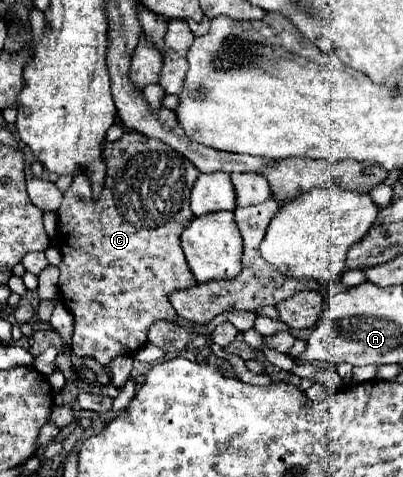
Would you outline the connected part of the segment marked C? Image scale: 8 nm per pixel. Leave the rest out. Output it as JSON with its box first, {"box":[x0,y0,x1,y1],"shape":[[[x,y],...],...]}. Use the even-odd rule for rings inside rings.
{"box":[55,131,199,367],"shape":[[[129,131],[113,143],[103,141],[101,155],[105,159],[107,173],[99,197],[93,197],[89,175],[85,175],[83,169],[77,171],[57,211],[59,233],[55,243],[63,257],[59,263],[61,303],[75,319],[71,349],[77,357],[91,355],[107,367],[113,359],[139,351],[147,343],[147,333],[153,323],[175,323],[177,313],[169,303],[169,295],[197,285],[181,247],[181,231],[195,219],[189,207],[189,195],[199,171],[179,151],[137,131]]]}

